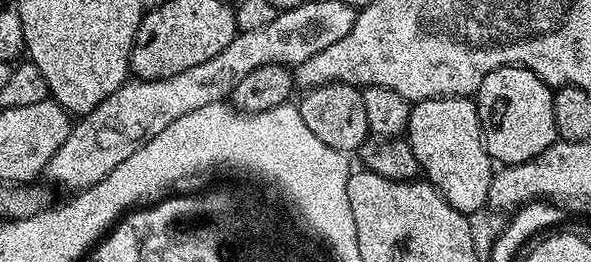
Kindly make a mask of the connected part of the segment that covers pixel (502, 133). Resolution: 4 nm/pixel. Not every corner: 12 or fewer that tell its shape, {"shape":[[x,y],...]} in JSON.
{"shape":[[531,69],[487,73],[475,96],[490,159],[558,142],[553,91]]}

